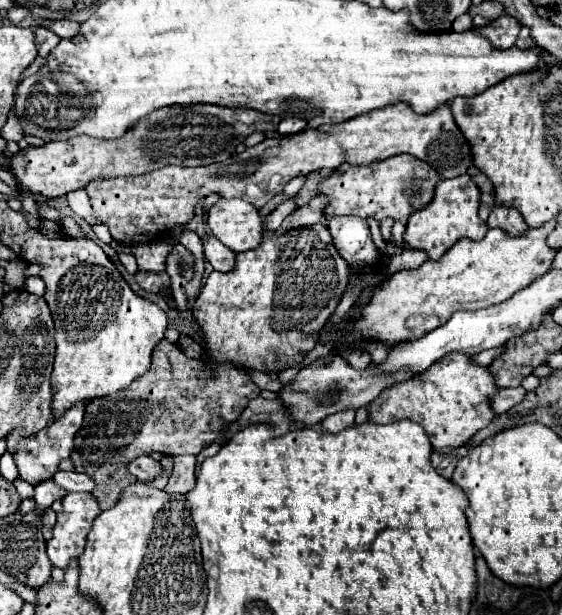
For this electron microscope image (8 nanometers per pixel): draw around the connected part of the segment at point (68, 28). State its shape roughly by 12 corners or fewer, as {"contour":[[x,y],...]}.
{"contour":[[38,21],[58,37],[74,37],[80,29],[76,21]]}

